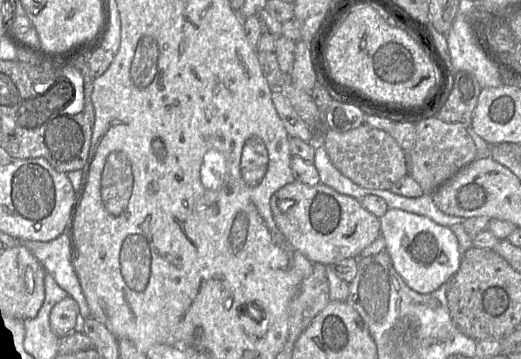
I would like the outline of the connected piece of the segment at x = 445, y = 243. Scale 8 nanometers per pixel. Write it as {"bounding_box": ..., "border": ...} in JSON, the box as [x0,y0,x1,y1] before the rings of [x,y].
{"bounding_box":[379,209,463,293],"border":[[[388,209],[379,219],[385,251],[389,254],[395,271],[414,291],[431,293],[447,283],[458,271],[463,254],[449,227],[439,225],[426,216],[401,209]]]}

